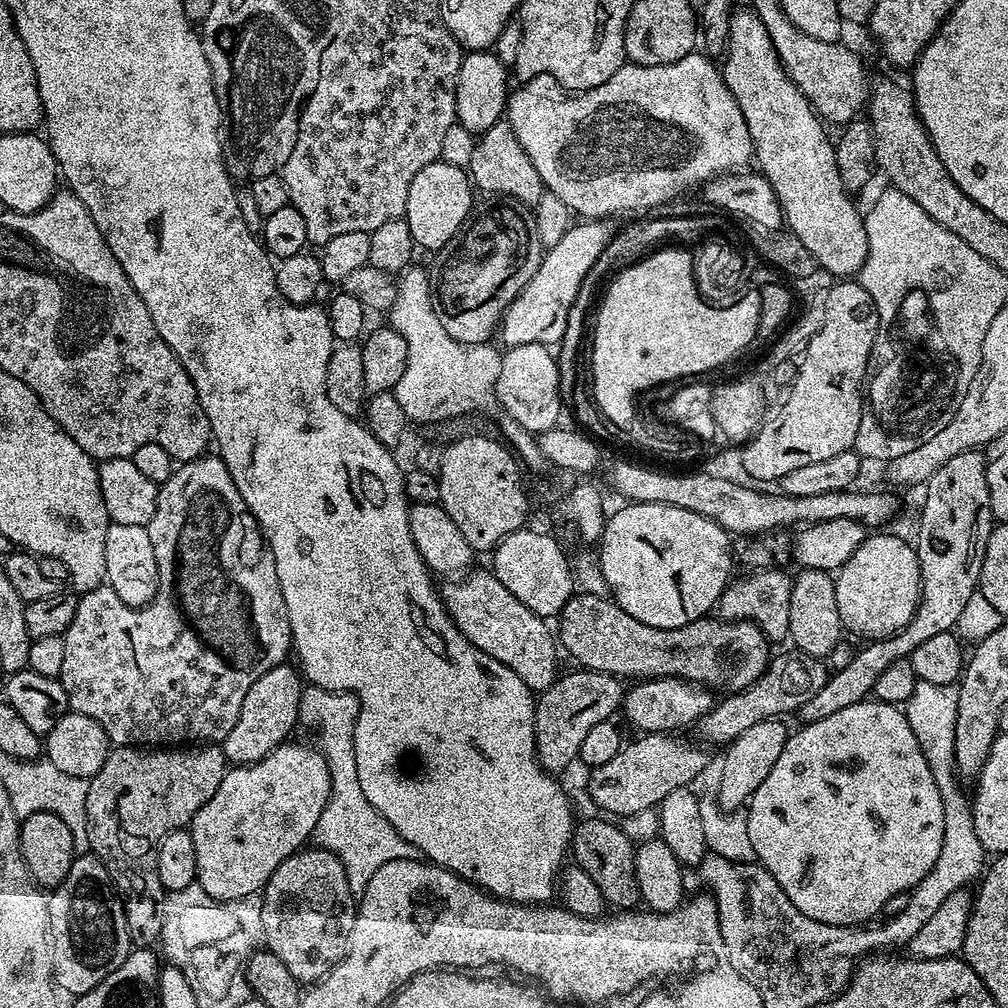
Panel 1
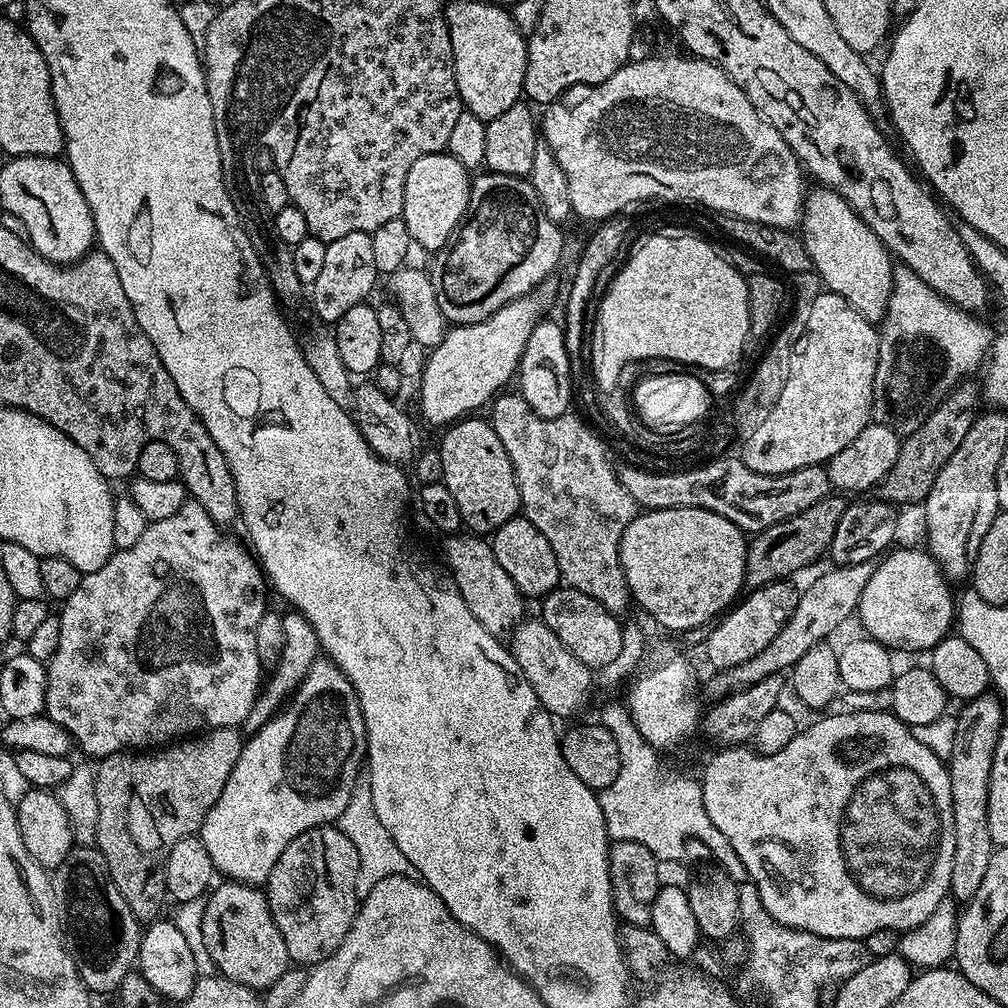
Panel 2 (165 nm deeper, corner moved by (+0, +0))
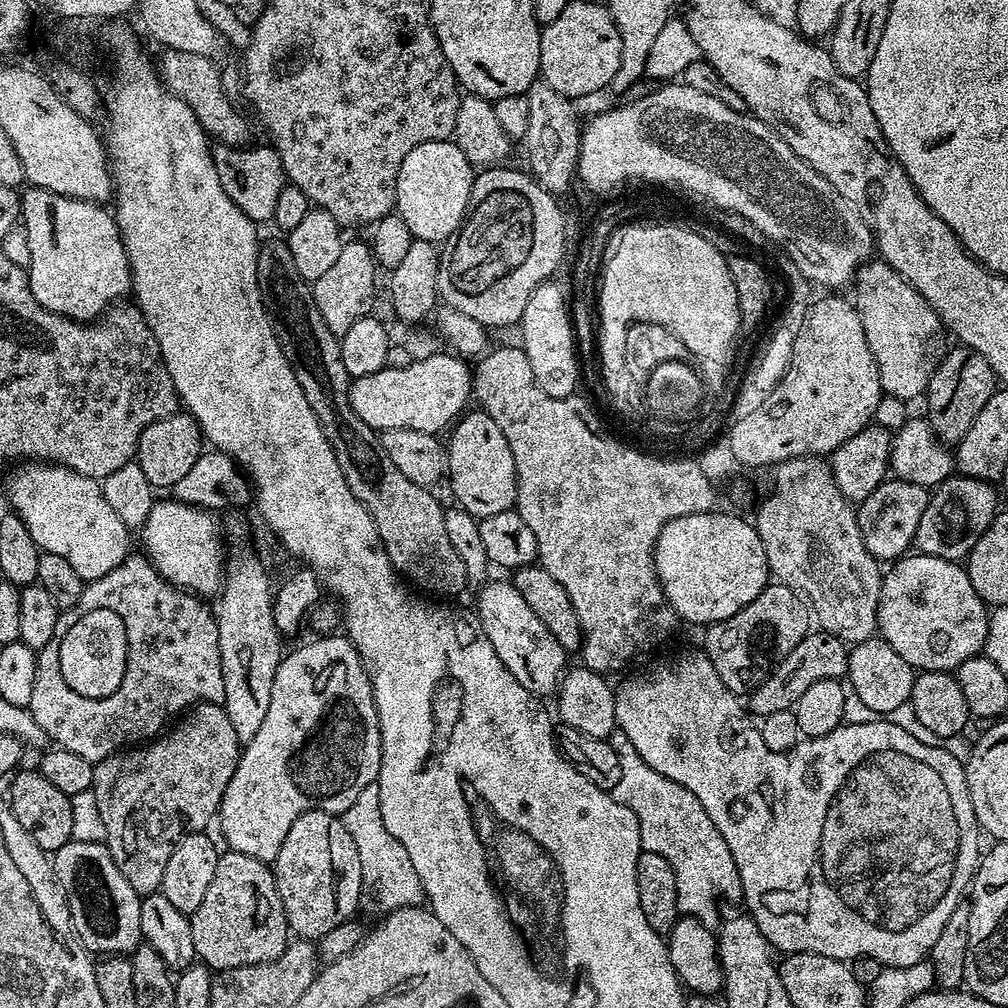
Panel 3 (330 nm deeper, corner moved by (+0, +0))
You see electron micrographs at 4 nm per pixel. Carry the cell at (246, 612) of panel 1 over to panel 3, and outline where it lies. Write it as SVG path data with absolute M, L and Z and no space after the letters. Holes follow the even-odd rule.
M129 554L122 563L114 566L114 570L110 570L110 574L102 574L102 578L85 583L82 598L78 598L75 610L61 611L58 626L54 626L54 638L50 638L50 642L46 642L46 646L42 646L36 653L34 690L30 693L28 713L34 722L38 722L38 726L42 726L42 730L46 730L53 745L70 750L70 754L78 754L95 766L115 752L159 737L169 727L168 720L175 721L185 710L201 702L223 704L226 686L222 678L218 626L213 609L204 604L207 603L193 593L169 584L147 555ZM103 607L114 610L125 623L128 657L121 685L108 697L95 700L76 694L62 678L59 672L59 644L81 613L101 610Z

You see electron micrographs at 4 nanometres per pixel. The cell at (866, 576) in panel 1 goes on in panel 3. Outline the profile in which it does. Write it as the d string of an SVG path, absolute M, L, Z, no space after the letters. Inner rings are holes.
M908 554L889 568L880 581L876 627L912 669L952 672L971 656L983 653L990 608L970 586L967 567L946 558Z

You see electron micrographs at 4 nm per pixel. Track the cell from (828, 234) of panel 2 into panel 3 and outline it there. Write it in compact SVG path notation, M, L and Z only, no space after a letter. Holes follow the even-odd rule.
M883 262L863 264L856 271L855 288L854 303L862 318L870 354L874 354L878 366L881 393L905 402L911 402L915 396L923 397L946 351L940 315L910 282L902 278L902 274Z

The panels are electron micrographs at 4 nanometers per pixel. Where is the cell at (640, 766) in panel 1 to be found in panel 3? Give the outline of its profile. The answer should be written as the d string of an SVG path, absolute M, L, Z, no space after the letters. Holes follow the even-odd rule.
M823 630L809 631L808 636L802 638L802 642L798 642L798 646L794 646L794 650L790 650L790 654L785 660L781 660L779 664L775 665L769 671L768 677L750 694L750 700L752 700L752 704L750 703L751 711L757 717L763 718L770 714L778 714L778 710L795 709L798 698L802 698L802 694L810 686L814 686L814 682L819 680L840 680L847 677L849 649L849 645L838 639L837 636L830 635L829 632Z

